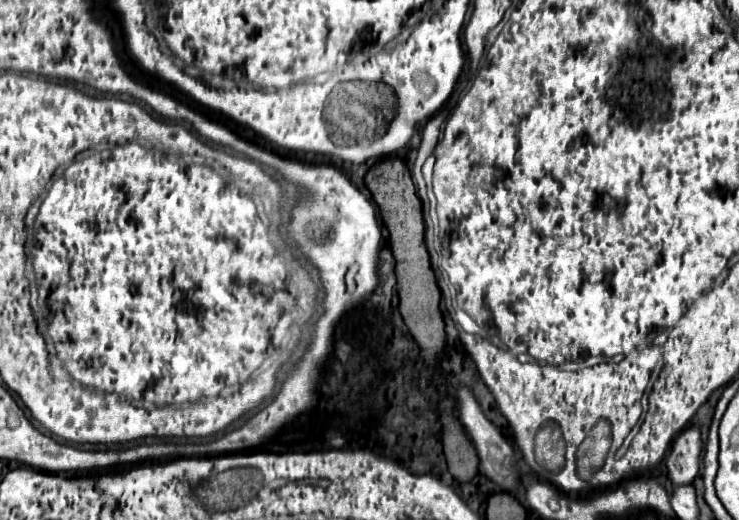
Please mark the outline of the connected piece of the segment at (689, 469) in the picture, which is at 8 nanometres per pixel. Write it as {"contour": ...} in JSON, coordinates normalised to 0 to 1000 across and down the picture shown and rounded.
{"contour":[[[943,815],[927,823],[911,850],[903,877],[905,923],[916,931],[938,931],[949,885],[949,827]]]}

